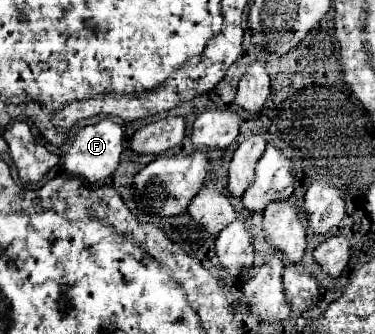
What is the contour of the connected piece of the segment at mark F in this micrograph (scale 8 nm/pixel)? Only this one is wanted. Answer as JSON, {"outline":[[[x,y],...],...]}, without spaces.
{"outline":[[[105,118],[93,126],[83,126],[75,130],[75,134],[71,136],[71,146],[61,158],[61,166],[65,172],[83,178],[89,184],[95,184],[115,172],[115,168],[119,166],[121,152],[123,152],[123,128],[111,118]]]}

